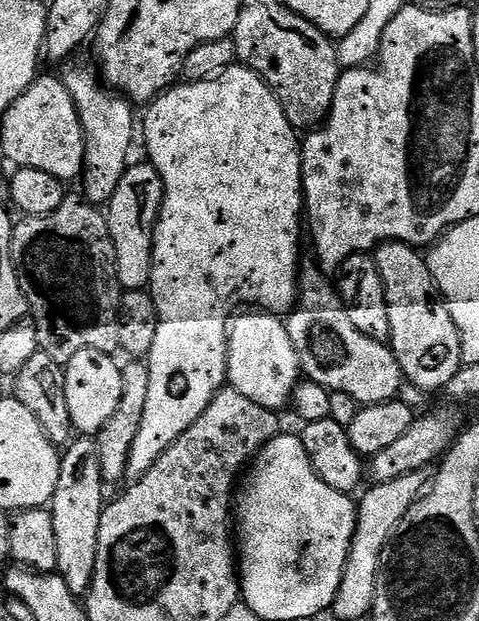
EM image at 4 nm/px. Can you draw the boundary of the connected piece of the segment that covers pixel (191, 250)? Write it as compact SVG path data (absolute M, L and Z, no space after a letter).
M234 65L228 67L222 75L207 81L182 82L180 85L174 85L161 95L158 95L152 103L148 104L145 115L145 147L149 150L147 155L148 162L153 164L154 169L159 173L159 177L163 181L163 189L165 190L165 200L161 203L161 212L157 218L157 228L153 234L153 268L151 269L151 277L149 278L148 292L153 296L155 301L155 309L157 310L157 320L159 321L159 329L155 329L155 345L151 345L151 353L147 356L149 364L149 372L151 373L151 386L147 389L147 405L143 408L143 422L139 425L139 434L135 437L135 445L131 445L131 457L127 459L127 473L125 479L136 481L141 479L151 469L151 465L155 465L155 461L159 461L161 454L180 437L184 431L191 429L191 425L195 425L195 421L199 421L199 417L203 413L203 409L207 409L207 405L211 405L214 397L221 392L222 387L226 386L229 369L227 367L227 355L229 353L229 325L231 316L246 303L246 308L260 309L265 313L272 313L278 317L284 316L297 306L297 296L299 294L299 262L297 258L301 255L301 235L303 239L303 188L301 186L301 143L299 142L298 132L293 130L291 124L287 121L287 117L283 113L283 109L279 105L279 101L275 97L275 93L271 88L261 80L261 76L256 75L249 67L244 65Z

